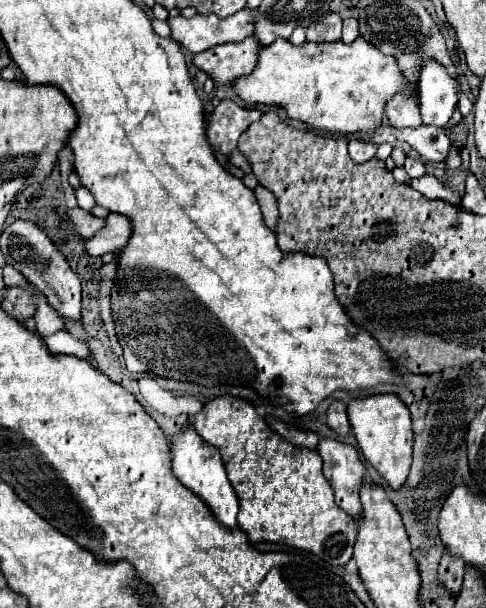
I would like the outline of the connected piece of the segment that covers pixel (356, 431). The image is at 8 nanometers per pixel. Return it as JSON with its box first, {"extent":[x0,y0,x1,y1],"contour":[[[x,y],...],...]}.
{"extent":[347,393,413,489],"contour":[[[395,393],[369,395],[369,397],[353,399],[347,405],[347,415],[349,415],[351,431],[357,437],[357,443],[365,459],[385,477],[385,481],[393,489],[399,489],[407,479],[411,465],[411,449],[413,449],[411,413],[407,405],[403,405]]]}

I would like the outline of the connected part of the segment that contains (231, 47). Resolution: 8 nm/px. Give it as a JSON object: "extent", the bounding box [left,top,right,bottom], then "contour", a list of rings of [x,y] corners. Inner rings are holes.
{"extent":[193,37,263,83],"contour":[[[253,37],[245,39],[243,43],[225,43],[197,53],[193,63],[211,79],[231,83],[255,69],[261,47],[263,45]]]}

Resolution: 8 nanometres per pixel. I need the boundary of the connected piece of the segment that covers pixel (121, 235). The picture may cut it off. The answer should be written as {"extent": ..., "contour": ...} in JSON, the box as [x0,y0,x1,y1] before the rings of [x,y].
{"extent":[85,213,131,255],"contour":[[[109,213],[105,227],[85,243],[85,251],[89,255],[105,255],[117,253],[131,239],[131,219],[119,213]]]}

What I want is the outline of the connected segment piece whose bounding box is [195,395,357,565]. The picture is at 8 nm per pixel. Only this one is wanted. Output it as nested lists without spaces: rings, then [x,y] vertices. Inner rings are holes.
[[[221,395],[203,405],[203,409],[195,415],[195,431],[211,445],[221,451],[227,477],[239,497],[239,515],[237,527],[247,535],[251,543],[279,543],[295,549],[309,551],[319,559],[331,565],[347,565],[353,557],[353,545],[357,535],[355,519],[341,511],[333,499],[333,489],[329,481],[323,477],[323,461],[317,451],[309,451],[305,447],[293,447],[293,443],[285,441],[277,435],[265,419],[255,411],[255,407],[247,401],[237,403],[237,397]]]

